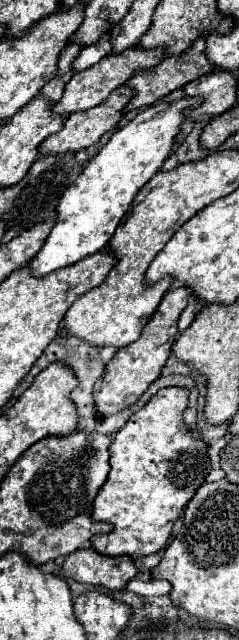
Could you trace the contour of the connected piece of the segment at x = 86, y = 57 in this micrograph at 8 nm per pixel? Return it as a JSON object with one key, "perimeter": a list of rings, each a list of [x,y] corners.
{"perimeter":[[[104,35],[104,39],[100,39],[100,43],[94,43],[92,47],[84,47],[78,55],[78,59],[74,61],[74,71],[84,71],[90,65],[98,63],[106,53],[112,51],[112,43],[108,43],[108,35]]]}

